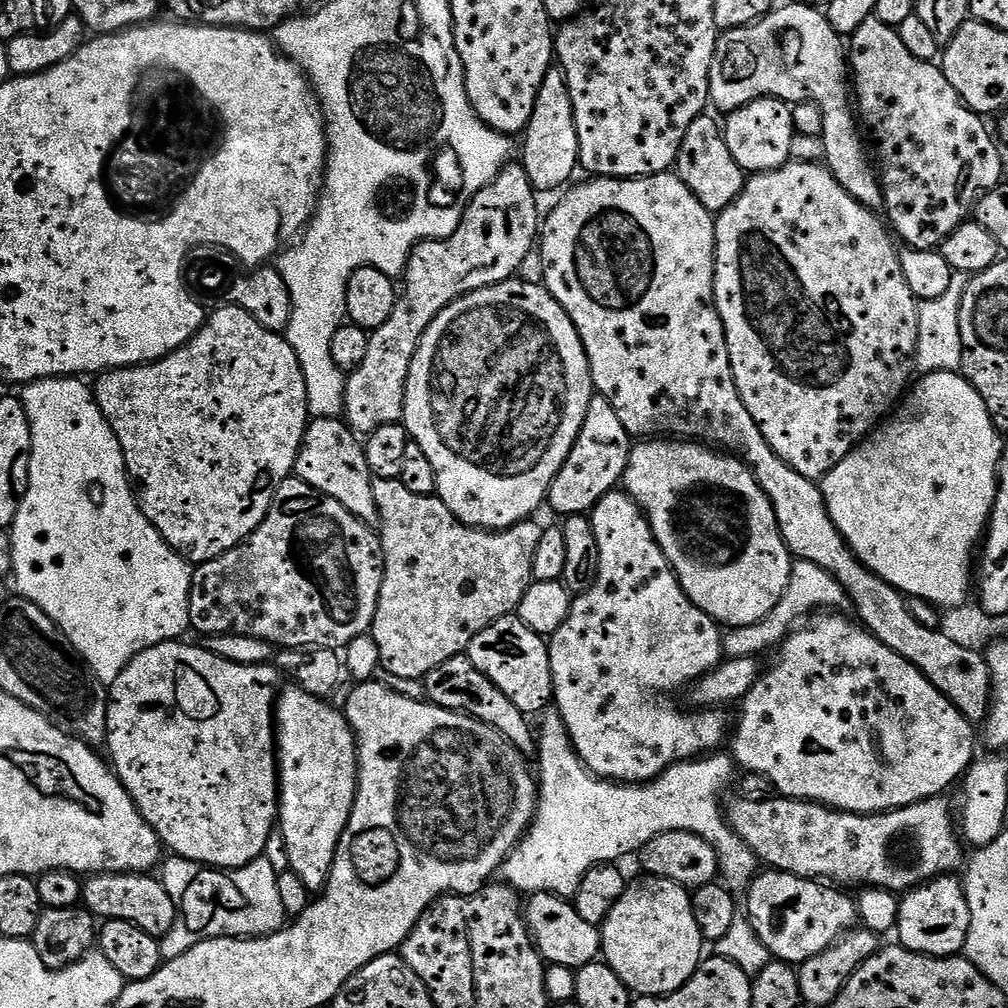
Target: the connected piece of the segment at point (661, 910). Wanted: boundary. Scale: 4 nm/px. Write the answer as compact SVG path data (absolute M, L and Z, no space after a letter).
M645 875L643 879L636 880L633 884L631 881L625 887L622 898L618 898L618 902L614 902L614 910L610 910L610 914L604 919L602 925L602 960L603 963L612 967L614 974L618 974L618 978L622 978L622 982L628 987L628 991L636 996L665 996L671 992L677 992L694 975L696 969L700 966L702 957L705 955L706 941L703 934L698 930L698 922L694 922L694 910L692 909L692 898L689 889L684 888L681 884L675 884L666 878L658 878L657 876Z

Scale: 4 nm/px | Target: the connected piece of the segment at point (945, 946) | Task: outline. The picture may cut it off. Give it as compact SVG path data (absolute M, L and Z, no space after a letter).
M955 875L936 876L903 893L899 905L900 913L894 932L900 935L899 943L903 947L923 956L955 956L963 953L970 930L970 906L966 902L963 883Z

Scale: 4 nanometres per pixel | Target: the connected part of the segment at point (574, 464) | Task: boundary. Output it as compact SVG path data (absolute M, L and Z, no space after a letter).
M593 395L582 422L582 430L562 470L558 470L548 488L547 507L552 507L560 518L591 513L593 506L623 481L633 447L633 437L628 435L626 426L622 426L618 414L614 414L614 406L610 406L604 396Z

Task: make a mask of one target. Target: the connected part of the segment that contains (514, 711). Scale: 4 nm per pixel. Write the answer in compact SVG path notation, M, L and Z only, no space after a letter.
M467 655L450 658L442 662L442 666L430 670L430 674L424 676L422 687L425 692L423 695L439 708L451 712L465 712L476 720L494 726L494 730L506 737L519 752L532 754L537 751L538 740L534 735L534 728L532 732L528 725L529 717L522 710L518 710L518 706L514 706L514 702L510 702L510 698L506 698L506 694L502 694L502 690L498 690L498 686L494 686L494 682L490 682L490 678L486 678L486 674L482 674L482 670L478 670L478 666L474 666L474 662L470 662Z

